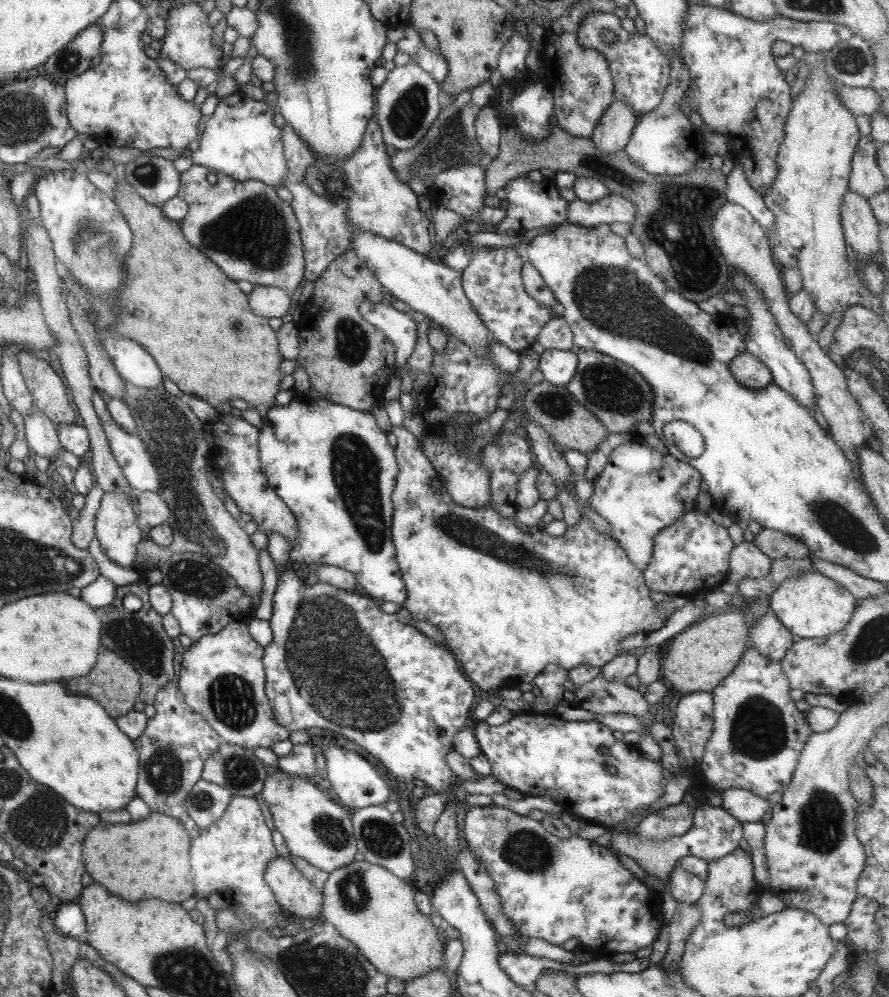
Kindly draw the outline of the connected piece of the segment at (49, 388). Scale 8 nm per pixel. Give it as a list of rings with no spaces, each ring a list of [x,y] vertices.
[[[31,350],[20,351],[16,358],[38,410],[44,412],[55,425],[76,423],[79,416],[70,404],[66,384],[50,363],[32,355]]]

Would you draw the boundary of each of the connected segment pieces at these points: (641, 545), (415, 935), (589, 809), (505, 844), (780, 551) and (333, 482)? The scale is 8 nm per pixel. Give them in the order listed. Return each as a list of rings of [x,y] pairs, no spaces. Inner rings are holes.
[[[636,437],[634,441],[624,442],[612,451],[604,470],[594,480],[594,494],[588,502],[592,510],[610,523],[610,537],[624,548],[627,558],[643,573],[651,561],[654,537],[668,525],[674,524],[682,514],[697,508],[702,481],[701,474],[695,468],[670,453],[660,453],[650,447],[644,438]]]
[[[352,862],[329,873],[323,888],[322,919],[336,927],[340,934],[358,947],[358,950],[388,978],[404,981],[420,977],[442,967],[446,968],[446,952],[442,947],[442,930],[432,924],[431,916],[426,915],[415,903],[414,888],[408,882],[392,874],[387,868],[368,862]]]
[[[524,713],[516,714],[515,718],[512,718],[510,722],[503,726],[489,726],[486,722],[480,721],[478,726],[474,728],[474,734],[481,753],[486,756],[488,762],[491,764],[491,775],[494,776],[496,780],[500,780],[504,786],[514,788],[514,790],[520,790],[524,796],[549,796],[554,802],[561,804],[569,813],[574,814],[577,818],[598,823],[604,828],[618,825],[620,821],[624,821],[626,817],[630,817],[636,809],[649,807],[652,803],[658,801],[660,795],[662,795],[662,791],[664,791],[664,785],[666,785],[666,778],[664,778],[662,773],[663,767],[659,761],[644,758],[644,755],[636,750],[635,747],[631,747],[623,741],[617,740],[614,735],[612,735],[610,728],[607,728],[603,723],[596,720],[591,722],[568,722],[563,721],[554,713],[548,714],[548,716],[546,716],[546,714],[536,714],[536,716],[532,716],[529,713]],[[600,748],[606,748],[608,753],[602,753]],[[606,765],[614,765],[616,767],[616,773],[609,773],[605,768]]]
[[[494,803],[468,809],[461,831],[470,852],[476,854],[477,862],[492,876],[496,894],[500,896],[500,904],[504,908],[502,912],[512,920],[514,930],[518,930],[520,936],[542,938],[558,946],[570,938],[579,938],[577,946],[598,960],[609,959],[616,952],[636,953],[654,944],[659,929],[666,924],[662,915],[661,894],[646,887],[634,873],[624,868],[608,846],[574,834],[561,839],[546,831],[539,820]]]
[[[762,527],[760,533],[755,535],[753,543],[773,561],[780,558],[808,557],[808,547],[802,541],[772,528]]]
[[[296,395],[292,402],[286,406],[276,406],[268,409],[268,418],[272,424],[262,425],[259,430],[259,452],[262,472],[266,475],[270,486],[274,492],[284,501],[284,504],[290,507],[294,517],[296,517],[296,544],[290,550],[291,562],[322,563],[330,566],[343,568],[356,578],[357,584],[364,587],[370,598],[381,598],[384,603],[398,604],[400,608],[404,607],[407,598],[407,589],[402,579],[402,572],[398,566],[396,558],[396,548],[391,535],[391,524],[393,519],[393,502],[391,499],[394,487],[396,486],[399,473],[398,464],[395,455],[395,448],[388,443],[388,435],[378,427],[374,415],[369,411],[360,411],[358,409],[345,407],[343,404],[336,404],[320,398],[316,395],[298,396]]]

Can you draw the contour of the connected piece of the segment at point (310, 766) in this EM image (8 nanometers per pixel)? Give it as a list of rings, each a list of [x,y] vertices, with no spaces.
[[[311,742],[294,745],[287,756],[278,756],[278,768],[285,773],[313,781],[316,771],[315,745]]]

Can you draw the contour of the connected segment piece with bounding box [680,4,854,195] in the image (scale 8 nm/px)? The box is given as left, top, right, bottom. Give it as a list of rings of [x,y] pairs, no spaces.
[[[688,4],[680,46],[681,58],[690,72],[690,84],[685,91],[685,96],[689,99],[688,106],[691,113],[699,114],[704,119],[704,124],[710,131],[720,134],[728,141],[728,145],[732,147],[730,157],[740,162],[749,186],[758,194],[766,194],[778,177],[776,156],[785,138],[786,121],[793,104],[786,72],[776,65],[776,56],[771,51],[771,45],[774,45],[774,41],[781,40],[793,47],[803,47],[808,52],[820,51],[825,54],[830,48],[853,35],[846,26],[832,22],[804,22],[782,15],[768,22],[755,22],[723,8]]]

